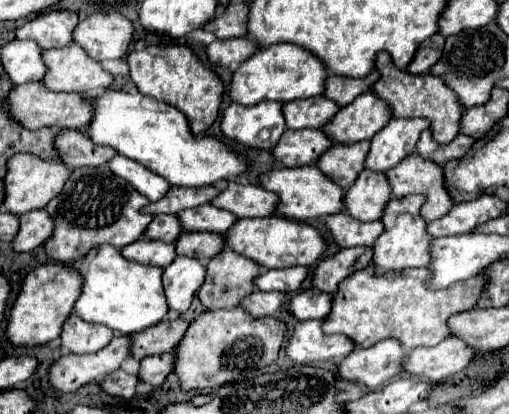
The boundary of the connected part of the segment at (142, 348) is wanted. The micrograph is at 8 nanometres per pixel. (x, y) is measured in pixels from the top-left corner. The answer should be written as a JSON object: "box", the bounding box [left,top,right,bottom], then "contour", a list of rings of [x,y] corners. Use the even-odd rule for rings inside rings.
{"box":[132,319,190,359],"contour":[[[166,319],[158,325],[152,325],[144,333],[132,335],[132,355],[136,359],[142,359],[146,355],[160,355],[166,351],[174,351],[178,347],[178,341],[184,337],[190,321],[188,319]]]}

